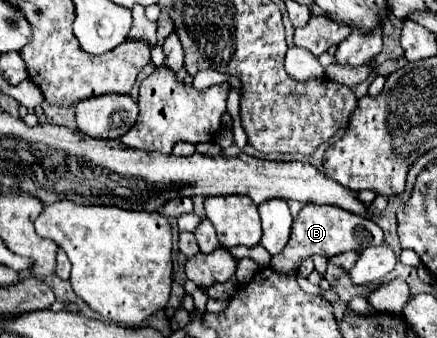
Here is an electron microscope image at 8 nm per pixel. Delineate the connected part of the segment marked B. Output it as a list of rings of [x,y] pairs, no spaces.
[[[305,204],[303,210],[295,216],[293,228],[291,228],[291,240],[287,242],[285,250],[271,258],[271,268],[277,272],[295,272],[299,270],[301,260],[321,254],[325,258],[333,258],[335,254],[357,250],[363,252],[369,246],[377,246],[383,242],[383,230],[365,216],[357,216],[353,212],[337,208],[337,206],[319,206],[319,204]]]

